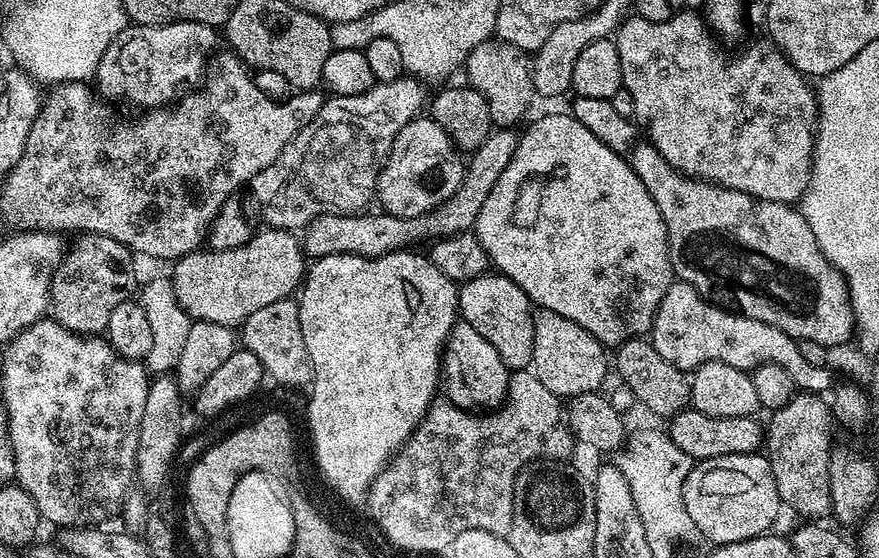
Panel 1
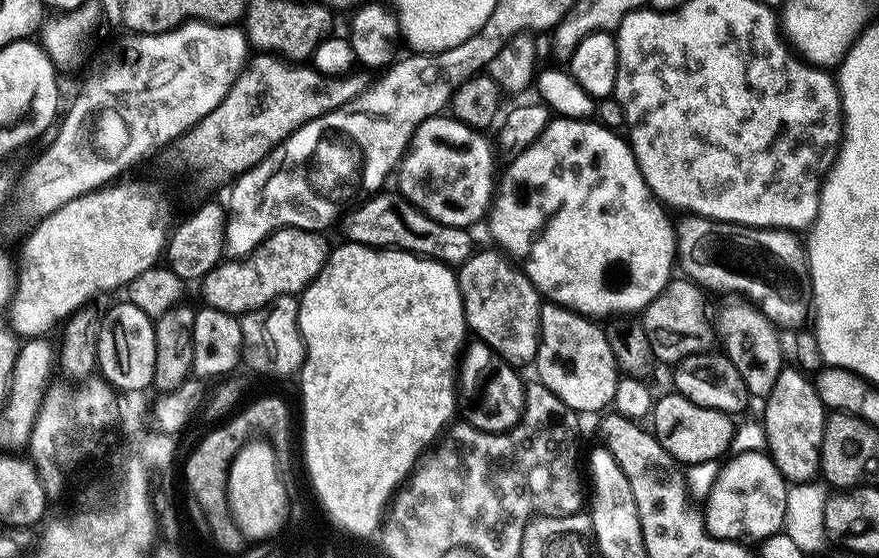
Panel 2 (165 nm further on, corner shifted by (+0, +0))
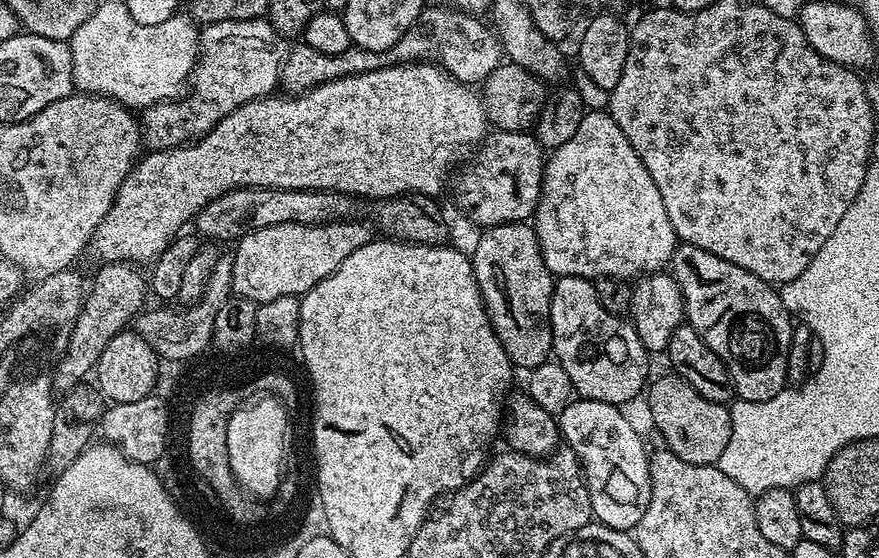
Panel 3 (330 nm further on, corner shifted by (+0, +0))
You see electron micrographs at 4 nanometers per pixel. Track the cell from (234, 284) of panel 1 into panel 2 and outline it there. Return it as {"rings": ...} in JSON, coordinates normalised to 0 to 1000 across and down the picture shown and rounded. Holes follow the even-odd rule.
{"rings":[[[316,410],[278,464],[261,464],[235,487],[230,504],[231,543],[254,559],[276,563],[294,548],[303,548],[303,541],[317,530],[345,525],[373,466],[375,437],[366,425],[369,423],[363,414]]]}

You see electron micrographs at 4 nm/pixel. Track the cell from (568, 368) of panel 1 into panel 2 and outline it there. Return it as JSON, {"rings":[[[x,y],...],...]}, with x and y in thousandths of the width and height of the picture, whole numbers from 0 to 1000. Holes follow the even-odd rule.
{"rings":[[[627,541],[614,547],[614,618],[610,629],[609,659],[612,681],[633,706],[644,729],[656,742],[686,740],[697,722],[701,688],[708,676],[705,667],[701,668],[703,649],[694,627],[694,613],[689,606],[686,586],[677,572],[661,566],[659,559],[652,559],[650,552],[641,552],[639,547]]]}

